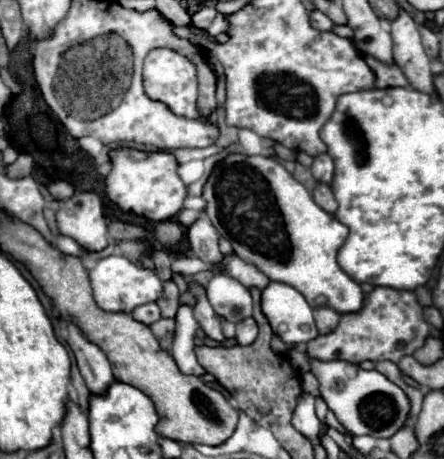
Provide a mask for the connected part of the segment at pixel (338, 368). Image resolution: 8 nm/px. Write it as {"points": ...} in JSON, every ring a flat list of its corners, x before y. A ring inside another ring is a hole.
{"points":[[312,359,312,373,320,381,320,393,328,409,352,435,392,437,404,423,410,403,398,385,390,383,378,371,364,371,348,361,316,361]]}

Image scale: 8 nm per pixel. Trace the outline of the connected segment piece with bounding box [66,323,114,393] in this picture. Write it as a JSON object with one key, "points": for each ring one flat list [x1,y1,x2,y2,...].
{"points":[[66,323,66,327,68,327,68,339,66,341,68,341,70,349,74,351,78,369,80,369,88,389,92,393,104,393,106,387,114,379,108,357,104,355,104,351,96,343,88,341,84,337,84,333,74,323]]}

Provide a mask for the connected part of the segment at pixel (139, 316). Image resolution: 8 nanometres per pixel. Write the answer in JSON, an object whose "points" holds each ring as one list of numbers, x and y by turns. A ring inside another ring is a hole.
{"points":[[150,303,150,305,140,305,138,309,134,309,132,317,144,325,152,325,160,319,160,309,156,303]]}

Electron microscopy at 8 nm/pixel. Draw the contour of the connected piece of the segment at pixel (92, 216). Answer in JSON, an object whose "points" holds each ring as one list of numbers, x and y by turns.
{"points":[[76,193,70,199,64,201,64,207,56,213,58,219,58,229,62,235,72,237,84,251,102,251,108,247,110,237,108,237,108,219,104,215,102,199,96,193]]}

